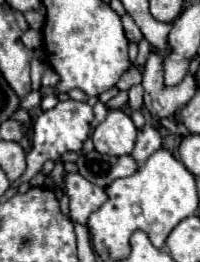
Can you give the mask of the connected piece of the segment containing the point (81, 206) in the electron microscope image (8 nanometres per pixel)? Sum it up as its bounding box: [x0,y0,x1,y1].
[66,174,106,224]

